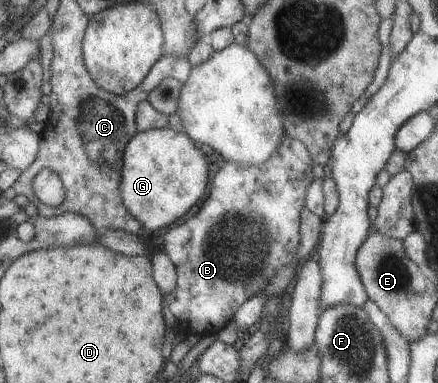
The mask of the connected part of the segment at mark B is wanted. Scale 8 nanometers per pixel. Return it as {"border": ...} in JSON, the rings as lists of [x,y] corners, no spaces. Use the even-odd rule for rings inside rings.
{"border":[[[284,134],[277,151],[273,151],[265,163],[249,167],[229,161],[219,169],[219,175],[213,177],[209,198],[203,201],[201,209],[185,223],[169,228],[163,237],[165,252],[177,270],[175,291],[163,295],[167,328],[174,333],[183,333],[187,338],[218,334],[233,321],[235,311],[243,303],[267,291],[267,285],[279,267],[297,262],[297,251],[301,245],[300,213],[306,207],[309,185],[314,181],[314,164],[303,143]]]}

